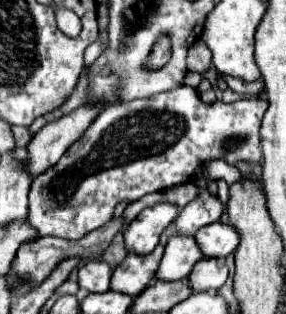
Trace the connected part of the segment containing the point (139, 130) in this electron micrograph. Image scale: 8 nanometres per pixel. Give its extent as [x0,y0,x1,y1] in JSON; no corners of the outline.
[28,85,266,241]

